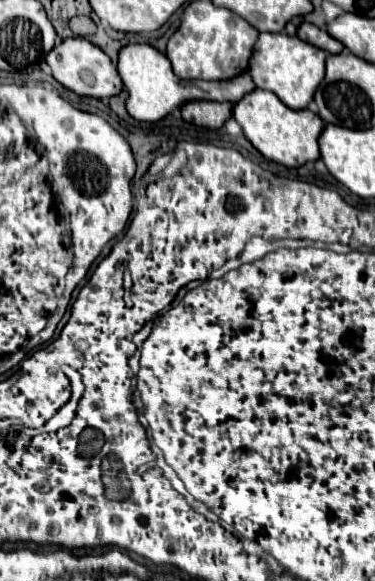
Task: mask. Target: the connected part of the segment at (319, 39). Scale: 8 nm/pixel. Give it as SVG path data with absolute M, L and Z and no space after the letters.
M303 23L303 25L299 27L297 35L299 35L303 41L307 41L307 43L311 43L311 45L315 45L315 47L331 53L331 55L337 55L337 53L341 53L341 51L345 49L345 47L343 47L337 39L333 39L327 31L323 31L323 29L319 29L319 27L311 25L311 23Z

